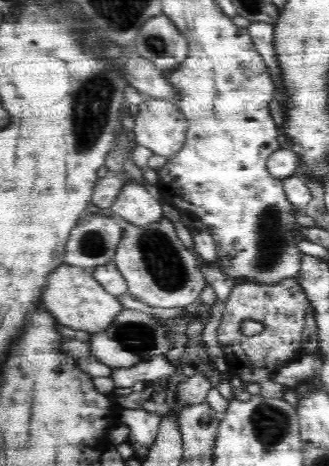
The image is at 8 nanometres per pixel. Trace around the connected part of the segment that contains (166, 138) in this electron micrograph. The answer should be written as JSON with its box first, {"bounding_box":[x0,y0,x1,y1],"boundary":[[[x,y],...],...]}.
{"bounding_box":[134,98,188,160],"boundary":[[[149,98],[138,105],[134,134],[138,146],[167,160],[182,149],[188,129],[180,106],[164,98]]]}

